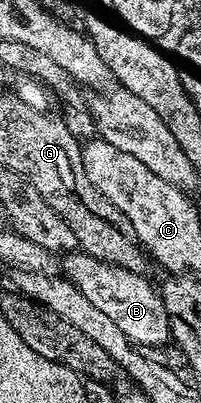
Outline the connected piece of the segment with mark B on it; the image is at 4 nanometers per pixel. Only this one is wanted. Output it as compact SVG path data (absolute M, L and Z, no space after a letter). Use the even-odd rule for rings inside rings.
M71 250L62 257L62 275L74 284L97 310L109 314L109 318L140 349L150 350L166 345L171 340L171 323L163 305L160 291L146 280L146 275L129 272L116 264L95 260L82 250Z

